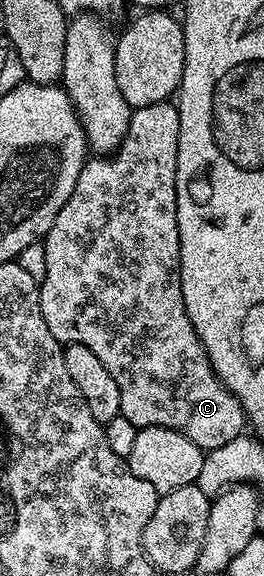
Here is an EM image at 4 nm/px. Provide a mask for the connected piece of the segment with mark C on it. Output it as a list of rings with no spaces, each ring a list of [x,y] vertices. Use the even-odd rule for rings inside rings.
[[[167,101],[156,105],[135,107],[130,113],[130,124],[124,141],[114,150],[114,154],[105,157],[87,158],[86,164],[80,169],[80,177],[76,177],[76,189],[72,189],[72,197],[64,201],[64,209],[56,213],[56,221],[45,235],[46,276],[40,281],[38,296],[40,297],[40,313],[44,313],[44,321],[52,337],[63,345],[75,343],[84,345],[96,353],[96,358],[102,362],[104,369],[112,373],[116,386],[120,388],[121,415],[128,417],[132,425],[139,429],[144,427],[163,427],[176,429],[188,437],[188,441],[196,441],[196,445],[208,452],[220,449],[220,445],[228,445],[228,441],[247,430],[248,420],[246,410],[240,401],[218,380],[212,365],[206,356],[204,345],[184,309],[184,293],[180,285],[180,233],[176,221],[176,161],[178,160],[178,134],[180,133],[180,117],[177,106]]]

